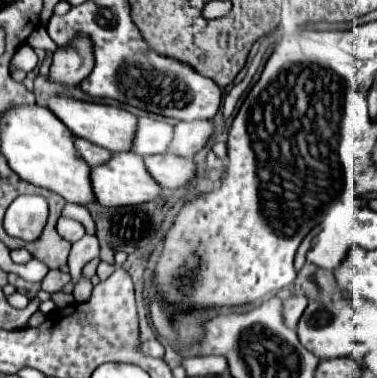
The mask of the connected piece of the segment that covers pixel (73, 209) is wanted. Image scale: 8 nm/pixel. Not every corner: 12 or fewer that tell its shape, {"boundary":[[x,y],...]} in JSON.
{"boundary":[[67,203],[63,215],[83,223],[87,233],[95,233],[89,211],[83,205]]}

